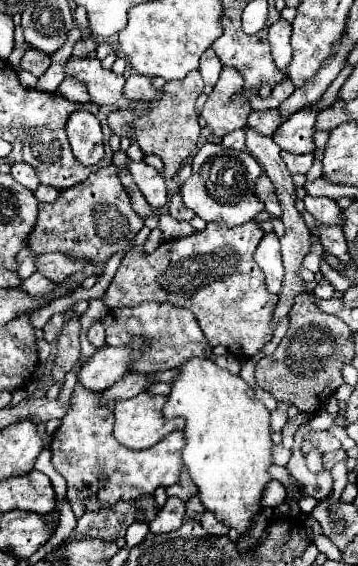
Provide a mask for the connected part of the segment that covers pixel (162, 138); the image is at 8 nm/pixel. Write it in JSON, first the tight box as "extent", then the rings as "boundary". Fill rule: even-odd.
{"extent":[107,71,203,177],"boundary":[[[191,71],[185,79],[181,81],[171,81],[165,83],[163,87],[163,97],[161,101],[149,101],[149,113],[147,117],[137,117],[133,111],[123,109],[107,115],[107,125],[111,133],[119,135],[119,131],[129,131],[129,127],[135,131],[135,139],[145,155],[157,155],[165,163],[165,177],[173,177],[179,169],[181,163],[193,153],[197,147],[197,139],[201,133],[201,127],[197,123],[197,111],[195,111],[195,99],[203,93],[203,79],[199,71]]]}

